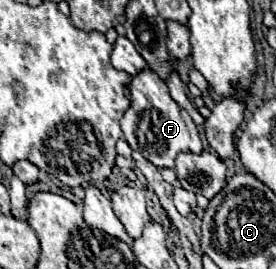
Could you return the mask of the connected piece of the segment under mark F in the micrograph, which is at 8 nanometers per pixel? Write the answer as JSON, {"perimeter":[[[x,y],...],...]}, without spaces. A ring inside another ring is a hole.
{"perimeter":[[[144,68],[136,76],[132,76],[130,108],[126,110],[120,124],[122,124],[124,140],[130,144],[130,148],[140,152],[156,168],[174,168],[174,158],[180,150],[188,150],[196,154],[200,154],[202,150],[200,132],[192,122],[190,114],[172,100],[166,82],[150,68]],[[138,128],[142,130],[138,132]]]}

